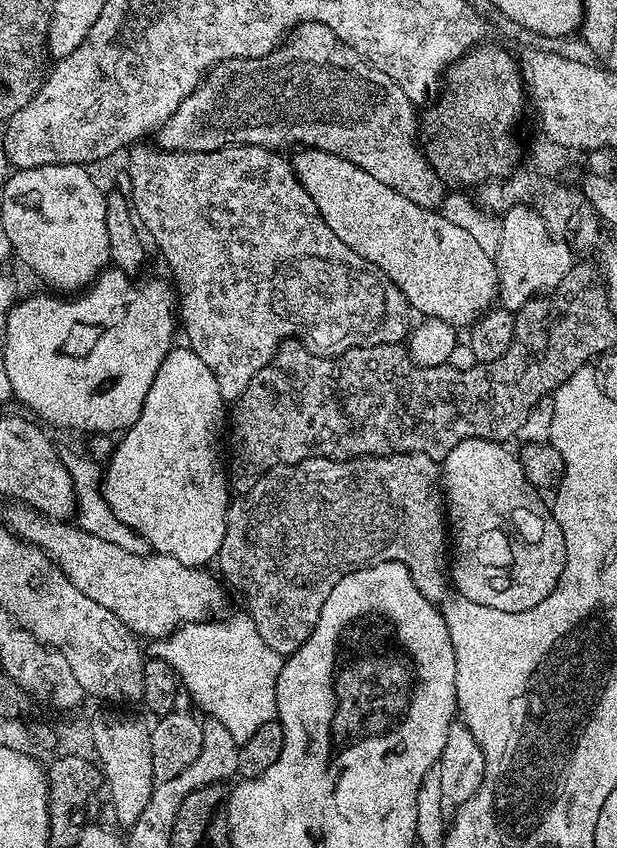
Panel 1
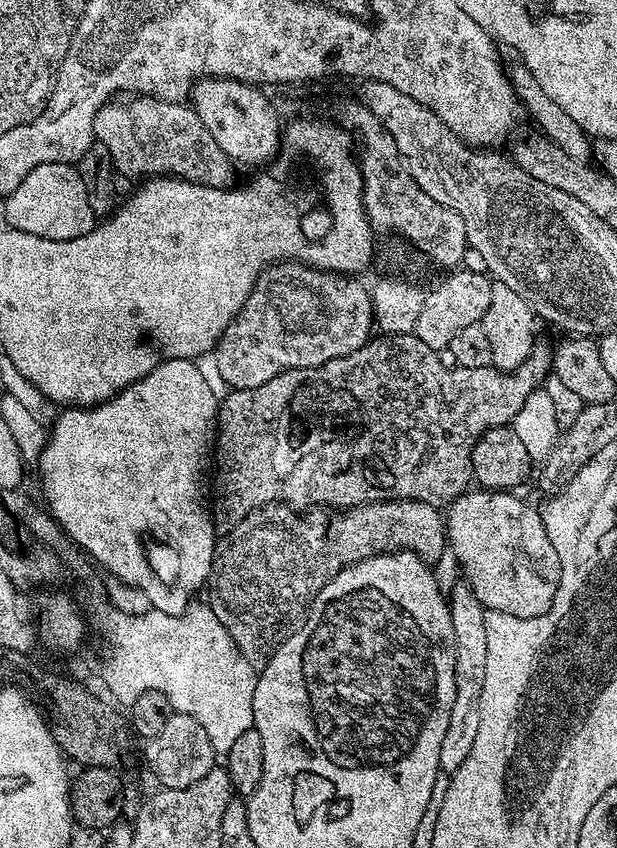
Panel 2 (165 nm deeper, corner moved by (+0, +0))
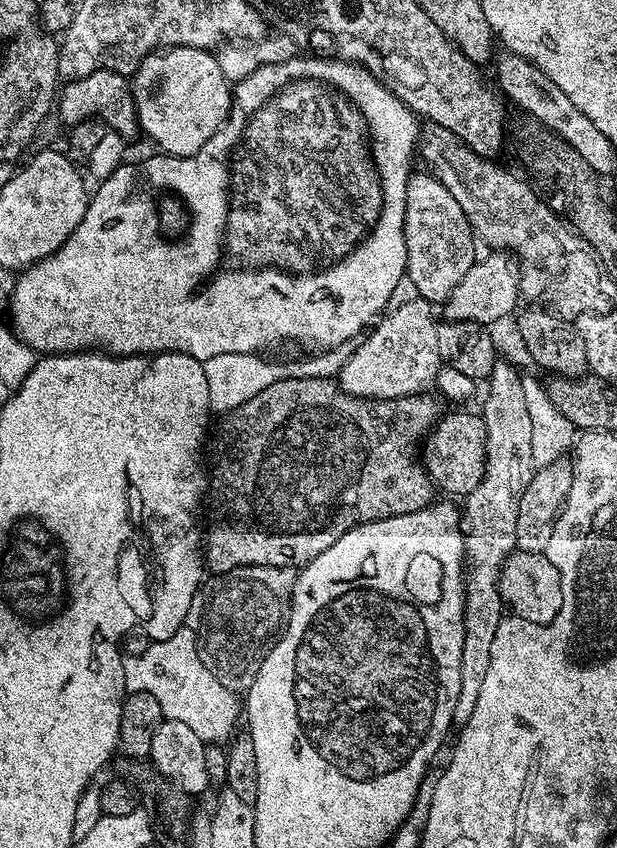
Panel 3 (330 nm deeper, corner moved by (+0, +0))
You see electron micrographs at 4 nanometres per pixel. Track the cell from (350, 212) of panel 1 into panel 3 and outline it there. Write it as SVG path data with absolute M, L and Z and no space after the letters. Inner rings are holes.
M162 48L148 53L130 80L132 99L136 102L136 119L141 133L145 132L161 153L170 156L193 156L224 125L232 108L233 85L218 66L215 55L202 48Z

